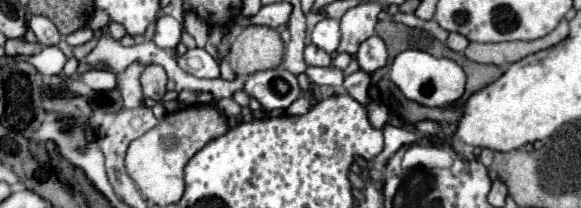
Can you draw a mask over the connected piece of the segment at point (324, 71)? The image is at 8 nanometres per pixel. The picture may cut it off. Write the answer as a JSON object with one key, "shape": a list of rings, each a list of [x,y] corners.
{"shape":[[[308,66],[306,68],[306,76],[310,78],[312,84],[316,86],[330,86],[330,88],[340,88],[340,84],[344,82],[344,76],[338,68],[328,66],[328,68],[314,68]]]}

